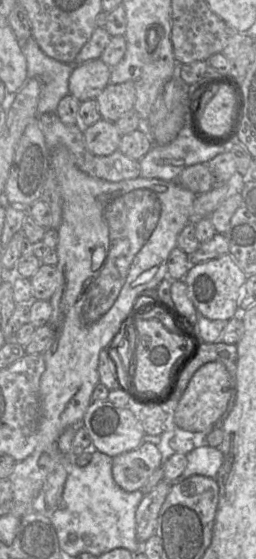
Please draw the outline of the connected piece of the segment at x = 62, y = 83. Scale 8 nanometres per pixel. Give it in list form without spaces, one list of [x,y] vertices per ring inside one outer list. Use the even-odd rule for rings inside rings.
[[[32,37],[21,45],[27,61],[28,78],[38,78],[41,82],[38,115],[54,114],[60,100],[69,94],[73,64],[50,58]]]

